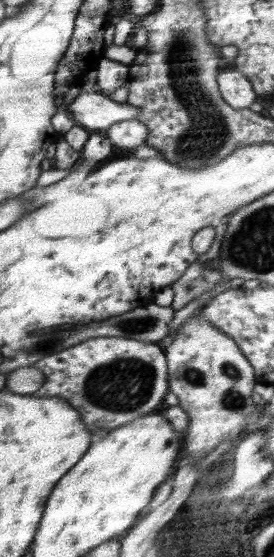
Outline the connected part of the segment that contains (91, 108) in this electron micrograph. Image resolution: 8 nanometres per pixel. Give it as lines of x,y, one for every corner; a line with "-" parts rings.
103,93
80,94
68,106
70,115
77,125
89,131
109,129
114,123
134,119
137,120
138,107
113,101

